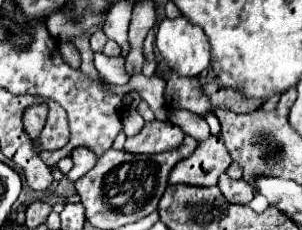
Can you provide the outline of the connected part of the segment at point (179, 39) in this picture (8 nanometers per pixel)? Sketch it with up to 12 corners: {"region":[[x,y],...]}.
{"region":[[164,19],[156,49],[168,69],[196,77],[210,65],[204,31]]}

